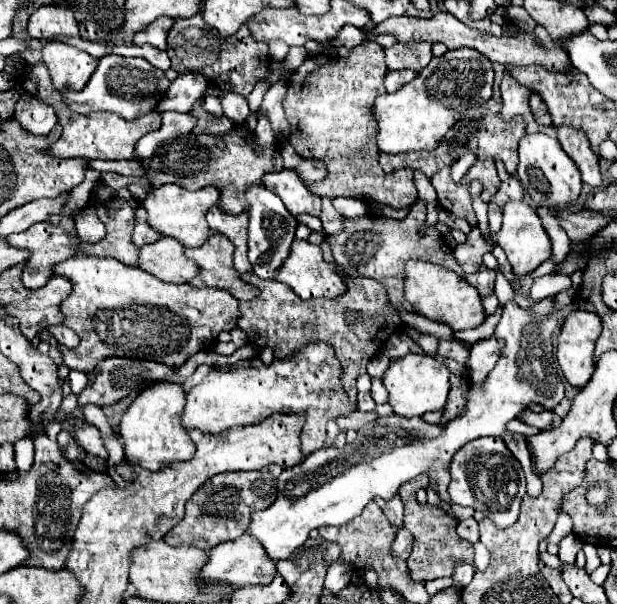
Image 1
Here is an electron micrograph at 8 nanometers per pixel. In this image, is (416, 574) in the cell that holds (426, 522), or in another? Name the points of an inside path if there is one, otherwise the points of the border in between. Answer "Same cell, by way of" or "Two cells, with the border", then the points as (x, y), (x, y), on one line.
Same cell, by way of (422, 573)

